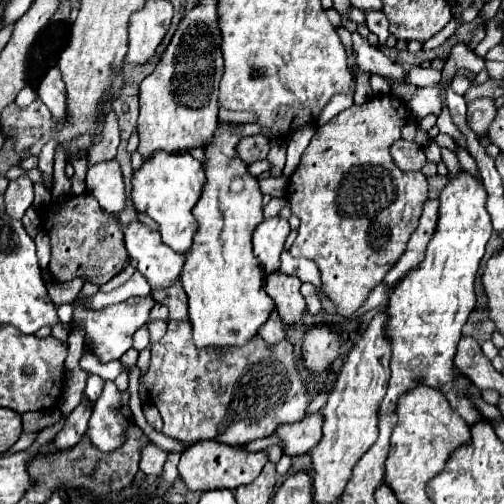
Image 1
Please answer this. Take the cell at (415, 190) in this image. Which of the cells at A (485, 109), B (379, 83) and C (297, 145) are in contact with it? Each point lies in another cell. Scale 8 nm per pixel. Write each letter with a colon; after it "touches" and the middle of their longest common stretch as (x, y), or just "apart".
A: apart
B: touches (382, 96)
C: touches (303, 152)

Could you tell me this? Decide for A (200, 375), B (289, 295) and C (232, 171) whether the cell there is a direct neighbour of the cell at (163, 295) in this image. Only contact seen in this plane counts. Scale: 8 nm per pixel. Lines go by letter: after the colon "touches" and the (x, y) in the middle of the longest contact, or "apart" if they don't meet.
A: touches (178, 320)
B: apart
C: touches (187, 298)

